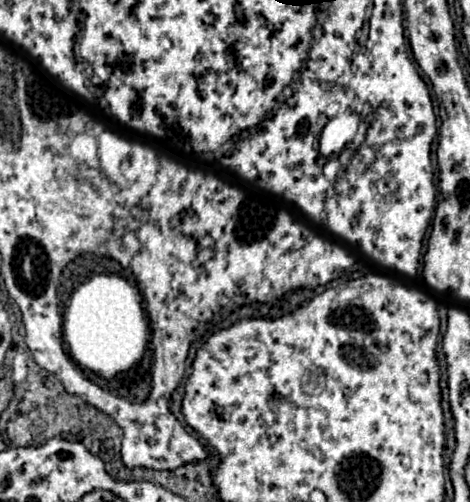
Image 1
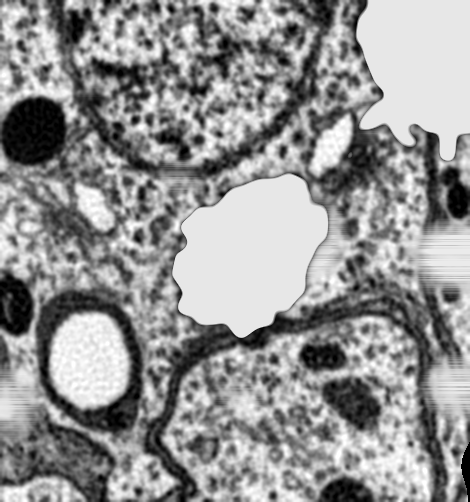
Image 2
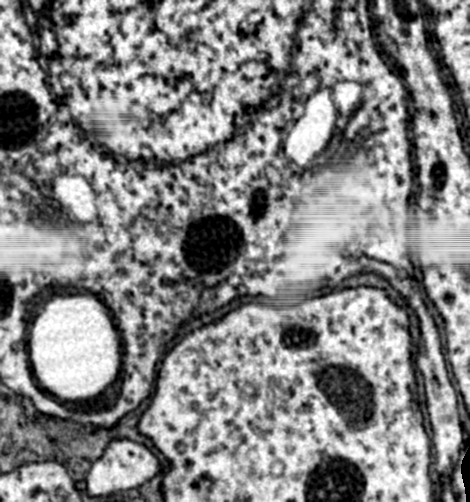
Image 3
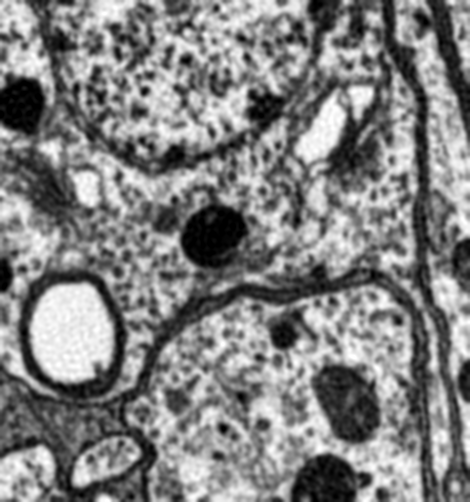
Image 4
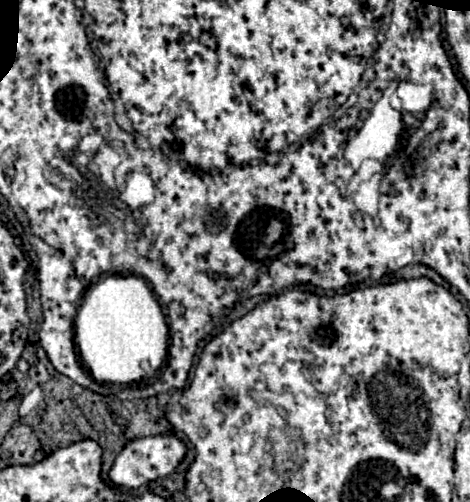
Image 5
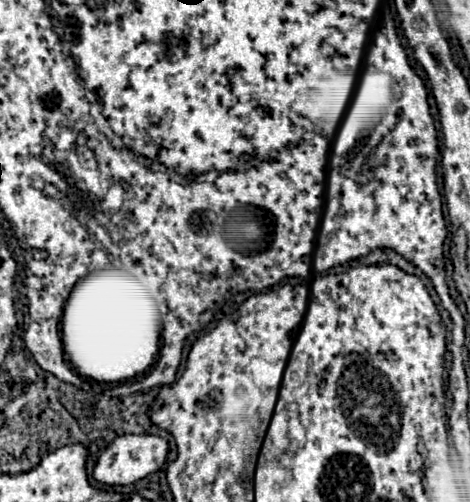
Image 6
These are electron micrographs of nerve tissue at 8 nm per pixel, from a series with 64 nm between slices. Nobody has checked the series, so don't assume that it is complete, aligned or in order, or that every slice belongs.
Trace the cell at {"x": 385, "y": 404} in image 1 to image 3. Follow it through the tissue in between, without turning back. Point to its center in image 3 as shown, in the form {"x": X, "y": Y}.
{"x": 334, "y": 378}

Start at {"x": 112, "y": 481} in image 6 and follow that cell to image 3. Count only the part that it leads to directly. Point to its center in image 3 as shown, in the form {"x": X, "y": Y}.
{"x": 124, "y": 465}

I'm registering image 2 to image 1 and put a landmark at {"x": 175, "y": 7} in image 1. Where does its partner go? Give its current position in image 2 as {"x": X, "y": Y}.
{"x": 168, "y": 20}

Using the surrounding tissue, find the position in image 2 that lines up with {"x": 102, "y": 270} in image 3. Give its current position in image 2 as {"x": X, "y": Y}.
{"x": 119, "y": 283}

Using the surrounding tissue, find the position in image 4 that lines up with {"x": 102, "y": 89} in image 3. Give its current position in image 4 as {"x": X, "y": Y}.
{"x": 114, "y": 78}

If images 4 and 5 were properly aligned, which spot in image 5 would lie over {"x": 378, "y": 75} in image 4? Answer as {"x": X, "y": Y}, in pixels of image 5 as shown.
{"x": 429, "y": 76}

